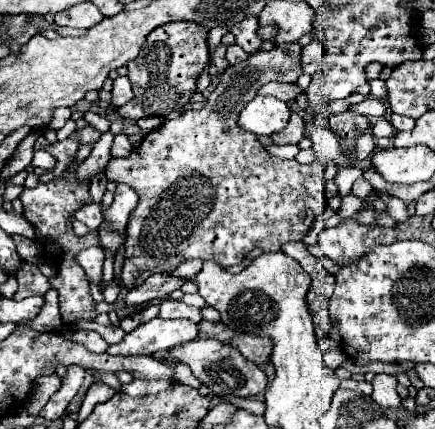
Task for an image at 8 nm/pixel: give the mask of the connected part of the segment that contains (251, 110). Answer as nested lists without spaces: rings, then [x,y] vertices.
[[[256,95],[238,115],[240,127],[244,127],[246,131],[256,133],[256,135],[272,135],[274,131],[282,131],[286,127],[288,119],[290,119],[290,107],[284,101],[280,101],[276,97],[262,97],[262,95]]]

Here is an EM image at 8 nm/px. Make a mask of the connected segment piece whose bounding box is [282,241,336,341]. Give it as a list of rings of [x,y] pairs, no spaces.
[[[292,241],[292,243],[286,243],[282,245],[282,251],[296,259],[302,269],[312,277],[312,285],[308,289],[308,295],[306,295],[306,303],[308,303],[308,309],[312,313],[312,321],[314,321],[314,335],[316,335],[316,341],[322,341],[328,337],[330,333],[330,319],[328,319],[328,301],[334,293],[334,285],[336,285],[336,279],[324,269],[324,265],[320,263],[320,259],[316,259],[308,247],[300,241]]]

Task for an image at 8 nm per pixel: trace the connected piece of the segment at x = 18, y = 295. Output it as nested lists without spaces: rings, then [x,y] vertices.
[[[24,264],[15,275],[18,291],[14,293],[14,301],[22,301],[30,295],[46,295],[50,289],[48,279],[34,264]]]

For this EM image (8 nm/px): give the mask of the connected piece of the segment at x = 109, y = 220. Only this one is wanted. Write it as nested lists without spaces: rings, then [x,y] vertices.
[[[118,185],[116,191],[114,191],[114,201],[112,201],[112,205],[106,207],[106,209],[102,207],[104,221],[102,221],[100,229],[124,233],[126,223],[128,223],[128,217],[130,217],[130,213],[134,211],[136,203],[138,203],[138,193],[136,193],[132,187]]]

